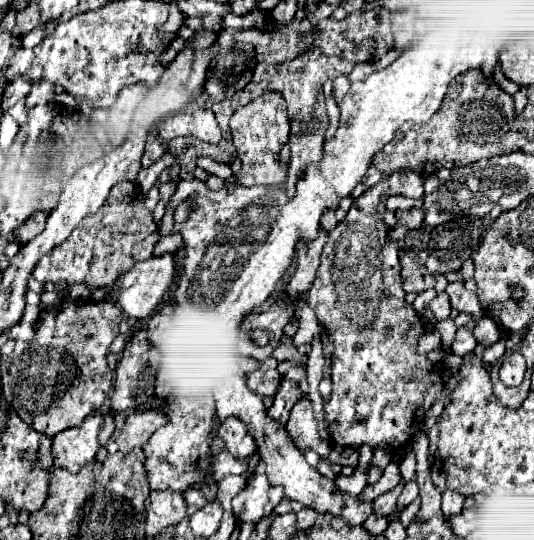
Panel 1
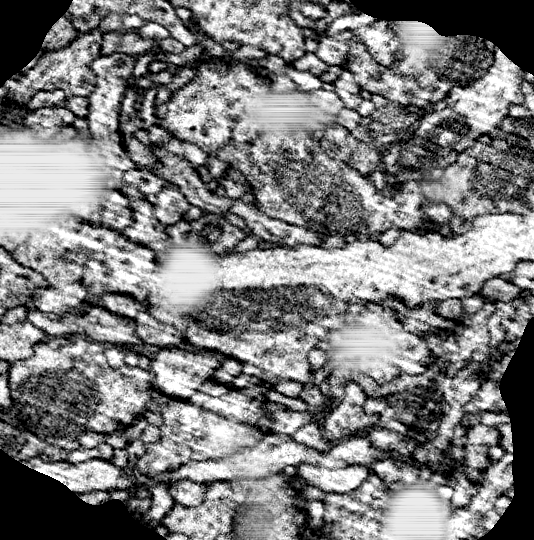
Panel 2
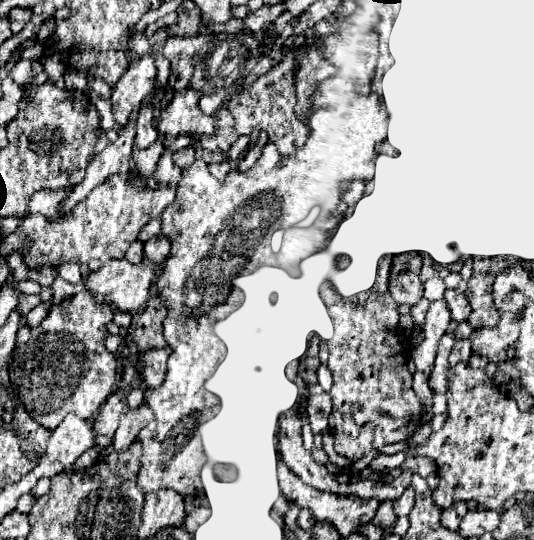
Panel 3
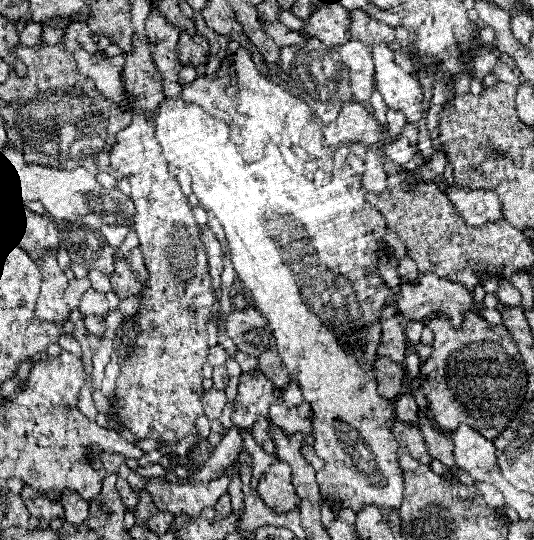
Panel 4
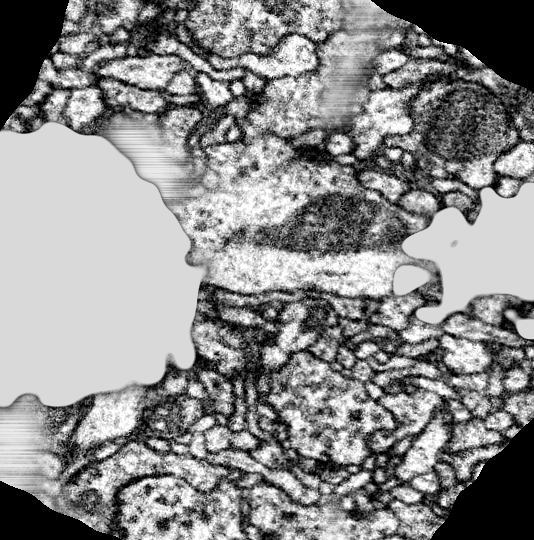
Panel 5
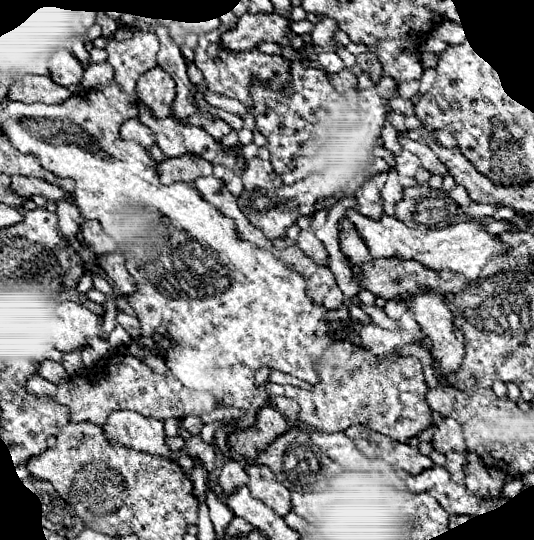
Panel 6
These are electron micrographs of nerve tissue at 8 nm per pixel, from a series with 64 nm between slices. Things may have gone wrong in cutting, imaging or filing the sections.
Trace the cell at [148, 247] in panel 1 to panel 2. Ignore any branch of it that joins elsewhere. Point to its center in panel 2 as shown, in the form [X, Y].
[211, 388]

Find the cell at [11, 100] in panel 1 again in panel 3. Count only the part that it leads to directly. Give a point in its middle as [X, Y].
[25, 70]

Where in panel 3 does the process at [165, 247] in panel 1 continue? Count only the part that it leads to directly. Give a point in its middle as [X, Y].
[156, 249]

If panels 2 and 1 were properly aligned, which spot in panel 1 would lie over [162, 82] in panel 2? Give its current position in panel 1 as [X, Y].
[370, 459]

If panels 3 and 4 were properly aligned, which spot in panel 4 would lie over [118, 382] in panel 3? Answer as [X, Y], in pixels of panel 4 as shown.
[418, 391]

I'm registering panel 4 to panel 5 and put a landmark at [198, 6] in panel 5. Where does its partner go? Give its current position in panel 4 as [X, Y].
[474, 92]

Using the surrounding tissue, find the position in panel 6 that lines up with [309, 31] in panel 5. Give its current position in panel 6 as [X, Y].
[95, 441]

